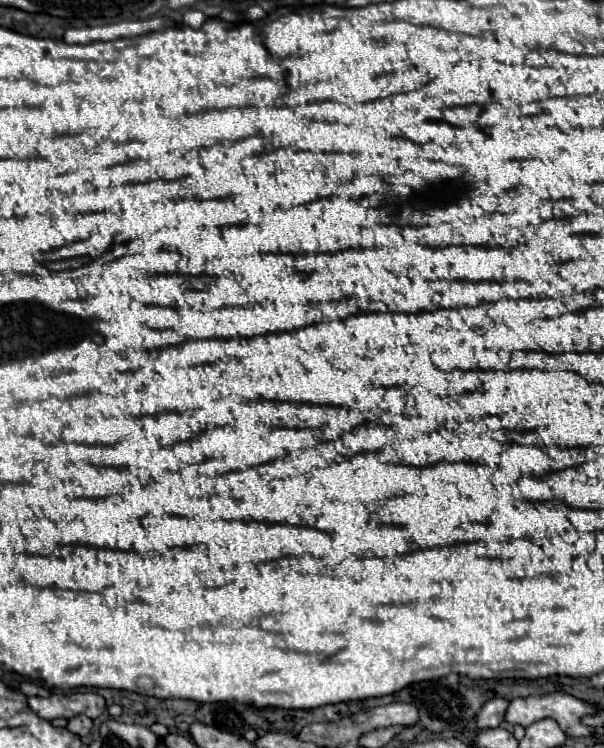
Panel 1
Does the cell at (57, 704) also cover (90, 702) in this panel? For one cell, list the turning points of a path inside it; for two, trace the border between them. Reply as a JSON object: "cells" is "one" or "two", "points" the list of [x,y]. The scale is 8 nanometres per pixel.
{"cells":"one","points":[[74,705]]}

